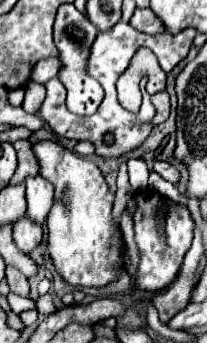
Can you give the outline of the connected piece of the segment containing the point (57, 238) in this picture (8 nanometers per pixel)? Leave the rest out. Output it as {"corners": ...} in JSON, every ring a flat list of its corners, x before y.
{"corners":[[36,141,32,151,40,163,40,175,56,189,56,203,46,219,48,255,52,257,56,271,74,287,102,287,110,283,116,277,114,269,122,265,122,241,112,231,114,195,110,193,104,175,90,159,82,159,58,141]]}

